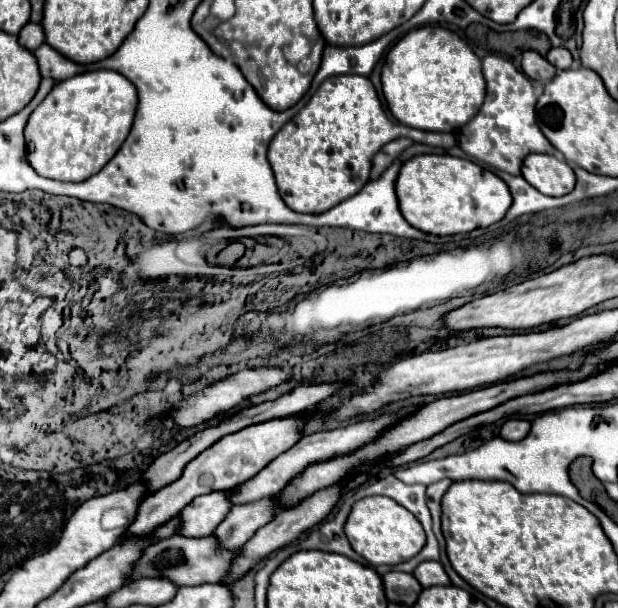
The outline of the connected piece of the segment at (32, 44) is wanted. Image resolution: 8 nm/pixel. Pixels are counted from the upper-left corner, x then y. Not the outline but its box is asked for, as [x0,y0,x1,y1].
[19,24,45,52]

